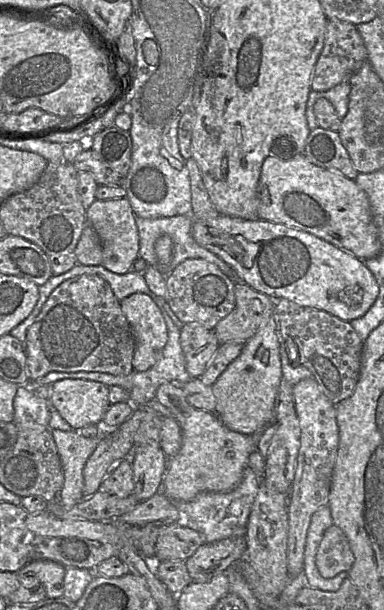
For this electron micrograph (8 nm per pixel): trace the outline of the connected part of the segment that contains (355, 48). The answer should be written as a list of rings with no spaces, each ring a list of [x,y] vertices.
[[[328,19],[326,38],[314,68],[311,90],[327,91],[348,81],[367,61],[367,49],[356,25],[338,19]]]

